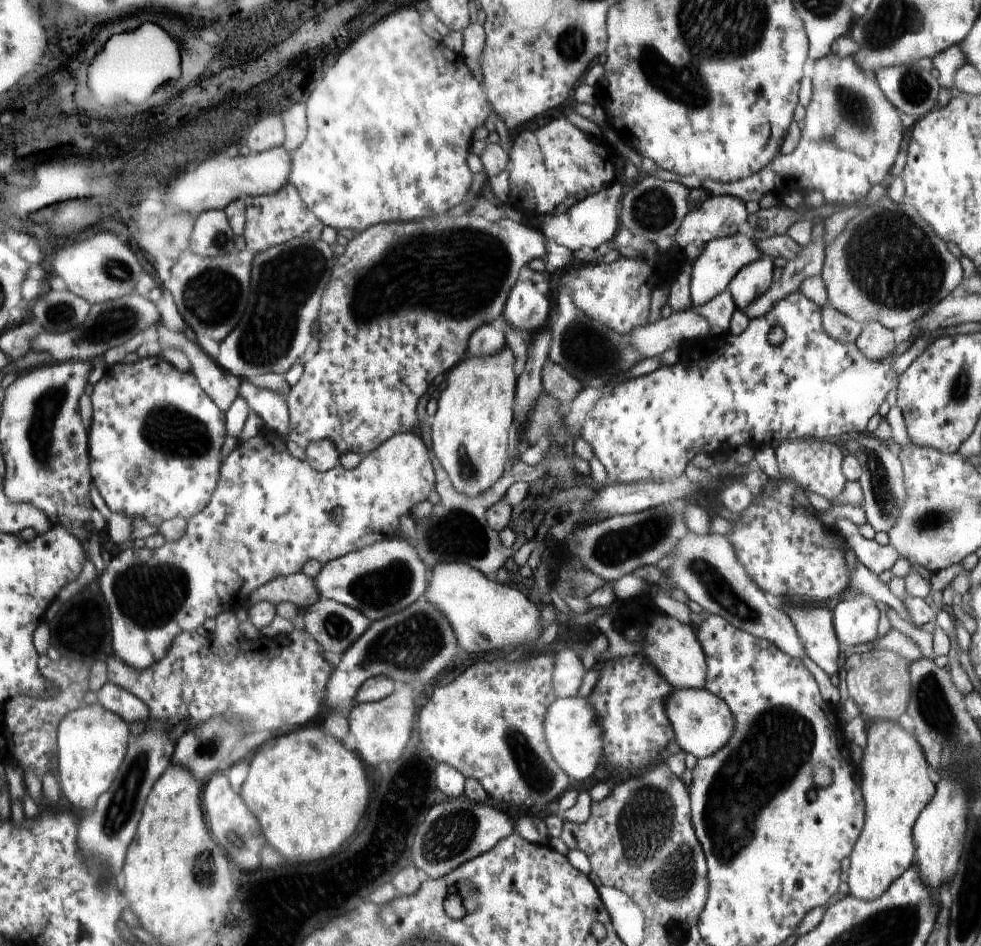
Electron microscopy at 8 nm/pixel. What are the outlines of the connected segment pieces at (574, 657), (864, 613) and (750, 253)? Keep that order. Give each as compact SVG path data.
M558 648L556 653L555 674L553 686L558 699L562 697L574 697L578 693L586 670L576 652L568 648Z
M860 595L834 606L834 624L844 647L866 644L878 636L880 610L875 600Z
M740 232L726 238L716 238L706 243L704 250L699 252L690 275L690 300L694 306L708 304L715 296L725 291L738 272L744 267L749 267L764 254L756 242Z

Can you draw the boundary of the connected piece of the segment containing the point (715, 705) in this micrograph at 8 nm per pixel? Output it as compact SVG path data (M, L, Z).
M705 688L675 690L666 700L665 707L676 733L675 741L685 754L694 754L698 759L706 758L716 754L733 738L736 717L732 709L722 697L708 692Z

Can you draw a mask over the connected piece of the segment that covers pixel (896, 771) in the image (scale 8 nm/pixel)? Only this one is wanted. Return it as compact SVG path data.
M878 720L871 725L859 764L861 791L865 793L866 801L866 824L849 856L847 885L850 895L860 900L880 899L916 862L917 843L913 828L936 794L928 774L928 762L922 756L921 743L898 723Z

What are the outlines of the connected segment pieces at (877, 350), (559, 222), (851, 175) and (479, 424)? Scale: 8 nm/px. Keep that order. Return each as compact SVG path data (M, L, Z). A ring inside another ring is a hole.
M880 322L862 325L862 332L855 342L870 360L886 360L898 350L892 329Z
M616 180L608 188L603 188L592 196L583 197L560 215L540 216L536 220L536 228L540 232L545 232L548 240L566 246L573 253L584 246L600 251L613 243L620 229L616 204L621 200L625 187Z
M838 55L834 56L824 56L824 58L815 60L814 64L814 76L811 79L812 82L812 100L810 100L810 104L806 106L805 111L805 122L804 129L801 130L801 138L798 146L793 150L792 153L782 154L782 156L777 156L774 159L773 163L770 163L768 167L762 168L762 172L757 172L756 175L748 176L744 180L735 180L734 182L722 182L716 180L702 180L702 190L706 192L709 196L734 196L734 198L740 198L742 202L760 202L765 194L772 193L776 196L782 196L783 194L790 192L799 192L803 196L810 195L815 191L820 191L825 200L825 204L832 204L836 206L835 208L844 208L844 206L851 205L852 202L856 202L856 200L862 200L870 190L872 190L872 186L876 186L876 184L880 184L880 180L884 180L886 176L888 176L888 172L893 172L895 168L898 168L896 164L896 156L902 155L902 140L904 140L904 128L902 128L902 124L900 124L900 116L898 116L898 112L894 110L894 106L892 106L892 102L885 96L880 89L880 85L877 83L877 80L874 78L874 75L868 72L863 72L860 65L858 65L853 57L845 57L840 58Z
M505 345L494 356L470 356L462 360L452 371L446 374L447 386L437 399L436 413L430 417L432 431L432 448L436 452L436 458L442 468L448 474L451 483L458 492L464 496L482 496L488 492L504 476L504 464L506 464L506 440L508 440L508 428L512 426L512 400L516 386L516 374L514 374L514 356Z

